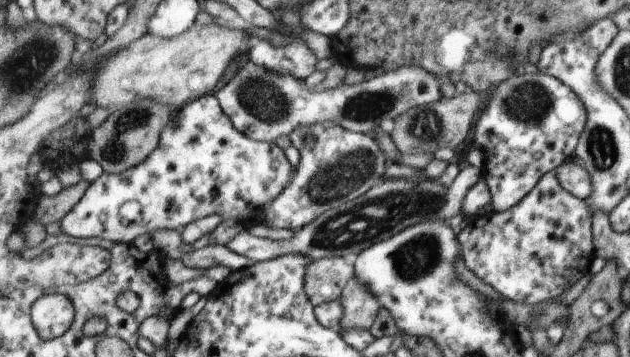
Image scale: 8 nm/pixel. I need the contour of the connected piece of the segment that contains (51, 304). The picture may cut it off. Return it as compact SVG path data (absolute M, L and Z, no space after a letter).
M63 294L45 295L39 302L32 323L45 341L60 337L73 322L74 308Z

